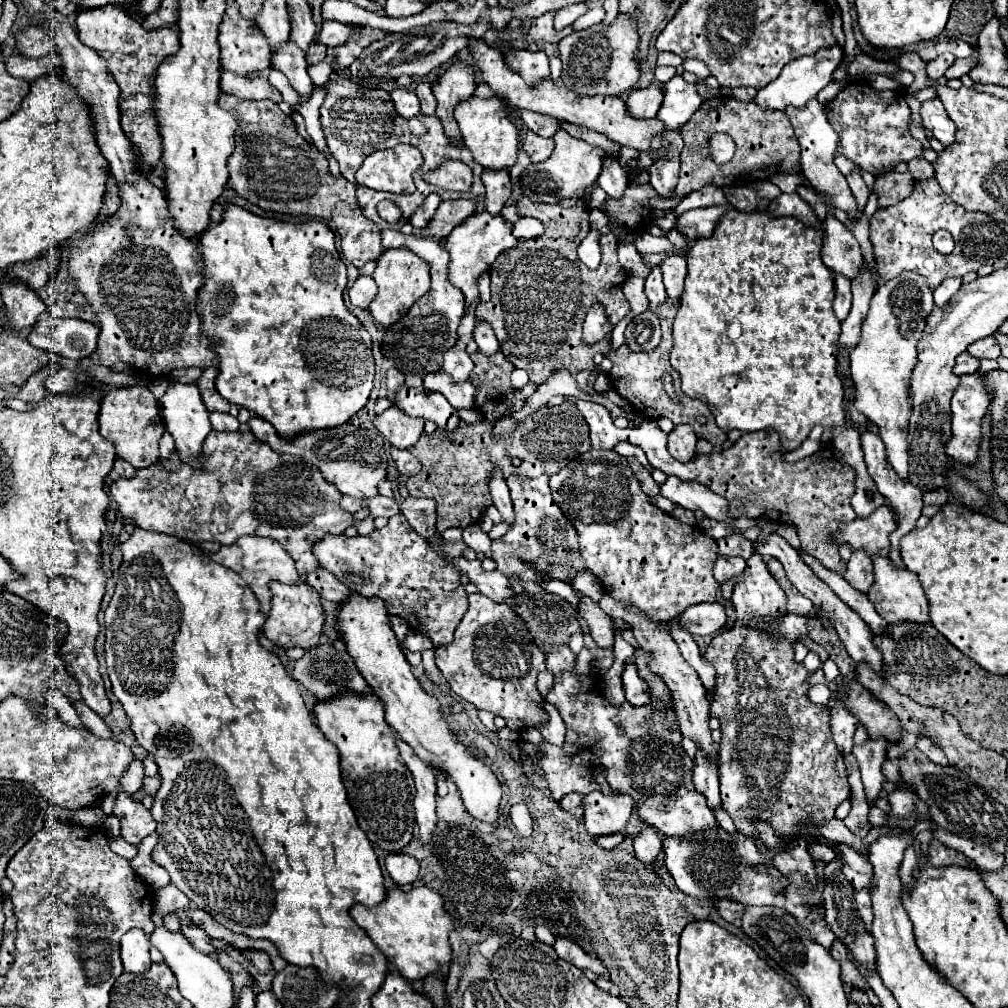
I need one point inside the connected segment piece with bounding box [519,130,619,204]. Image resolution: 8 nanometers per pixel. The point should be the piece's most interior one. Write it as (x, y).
(574, 165)

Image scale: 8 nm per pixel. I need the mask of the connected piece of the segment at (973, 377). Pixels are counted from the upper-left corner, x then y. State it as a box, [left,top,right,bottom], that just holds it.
[945,372,993,466]

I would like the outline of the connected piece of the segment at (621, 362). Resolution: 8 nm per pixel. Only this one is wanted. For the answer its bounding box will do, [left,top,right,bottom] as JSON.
[607,296,727,446]

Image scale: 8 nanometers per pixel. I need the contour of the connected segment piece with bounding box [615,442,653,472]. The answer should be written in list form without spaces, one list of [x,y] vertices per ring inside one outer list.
[[[623,442],[621,446],[617,446],[617,448],[615,448],[615,452],[617,452],[617,454],[621,454],[621,456],[625,456],[625,458],[629,458],[629,456],[637,458],[637,460],[639,460],[639,464],[643,464],[649,472],[653,472],[653,466],[651,466],[651,464],[649,464],[649,460],[645,458],[643,450],[637,450],[637,446],[629,446],[627,442]]]

